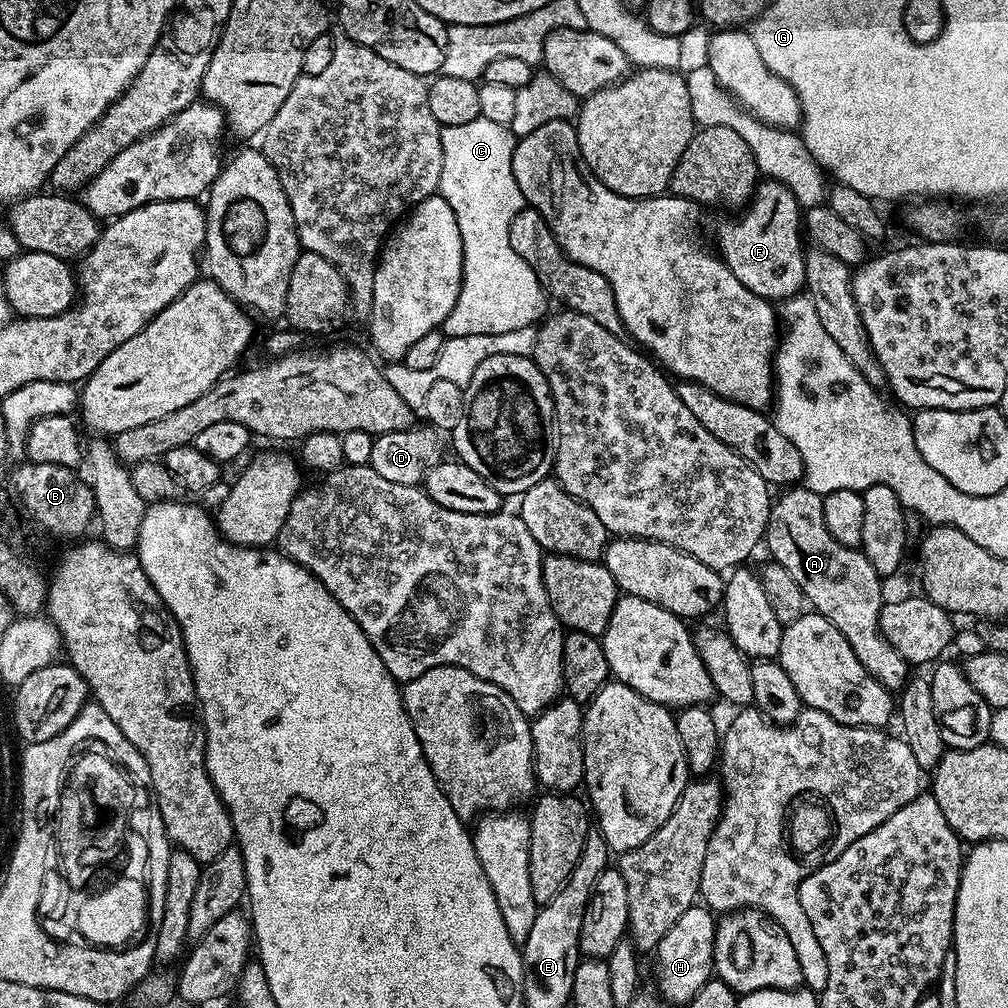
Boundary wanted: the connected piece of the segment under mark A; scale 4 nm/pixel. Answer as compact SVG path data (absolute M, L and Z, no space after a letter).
M792 486L785 492L788 493L781 500L777 499L773 503L772 517L768 519L766 548L768 544L768 552L772 555L769 557L781 564L790 574L790 578L794 578L796 585L803 590L807 603L826 617L844 635L846 642L850 642L854 654L858 654L858 660L862 662L862 666L866 666L868 673L889 692L899 693L909 682L910 666L880 633L880 612L886 603L884 588L880 585L883 584L882 577L874 570L874 566L870 566L860 548L842 546L842 542L838 542L834 534L830 534L824 521L824 497L810 491L806 486Z

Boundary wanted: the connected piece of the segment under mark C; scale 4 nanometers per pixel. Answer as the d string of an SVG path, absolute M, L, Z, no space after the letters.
M479 115L461 124L443 125L440 130L440 141L443 158L438 192L454 210L464 247L464 277L460 297L457 298L457 304L446 321L447 335L501 336L519 334L523 328L528 328L531 324L539 325L549 311L549 297L536 271L518 254L514 254L508 237L510 223L526 206L521 188L512 174L514 135L511 128Z

